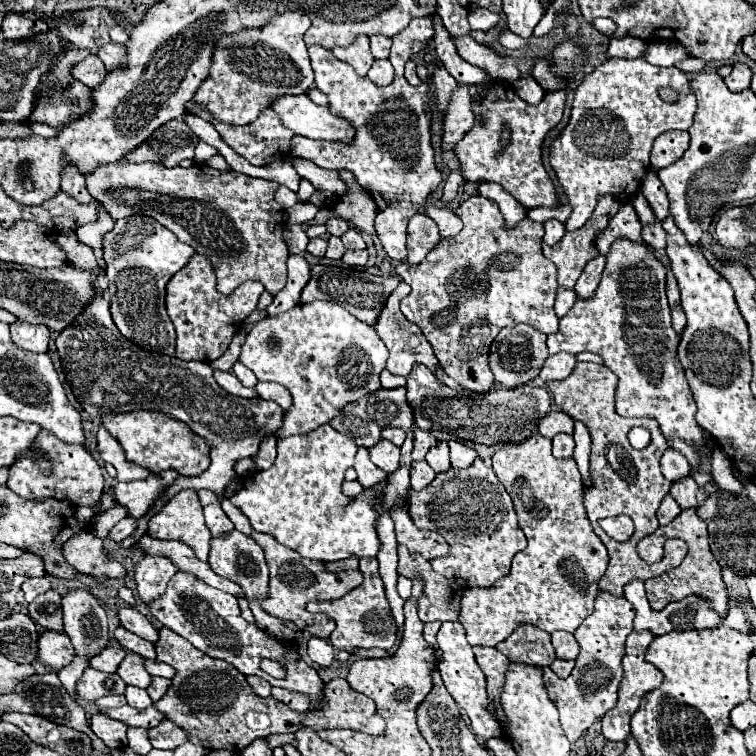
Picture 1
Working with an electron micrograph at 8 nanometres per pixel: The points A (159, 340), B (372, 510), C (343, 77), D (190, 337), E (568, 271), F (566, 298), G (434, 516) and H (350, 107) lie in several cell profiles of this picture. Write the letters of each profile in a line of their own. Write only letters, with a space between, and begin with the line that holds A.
A
B
C H
D
E
F
G

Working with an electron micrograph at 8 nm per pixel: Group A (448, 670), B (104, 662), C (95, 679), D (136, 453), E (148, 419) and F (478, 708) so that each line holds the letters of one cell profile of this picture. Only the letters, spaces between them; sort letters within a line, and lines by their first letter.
A F
B
C
D E

